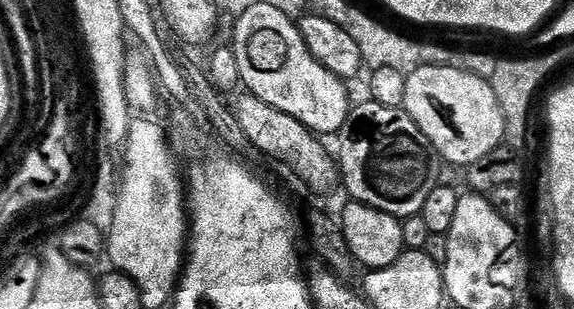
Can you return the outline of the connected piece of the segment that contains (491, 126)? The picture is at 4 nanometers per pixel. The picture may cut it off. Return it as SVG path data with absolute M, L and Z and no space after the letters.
M423 66L408 72L406 78L404 112L415 121L418 129L428 138L434 154L444 164L447 162L465 169L473 166L475 161L482 160L487 153L504 144L506 121L503 119L503 111L499 107L499 101L495 97L490 80L451 69L450 66Z

